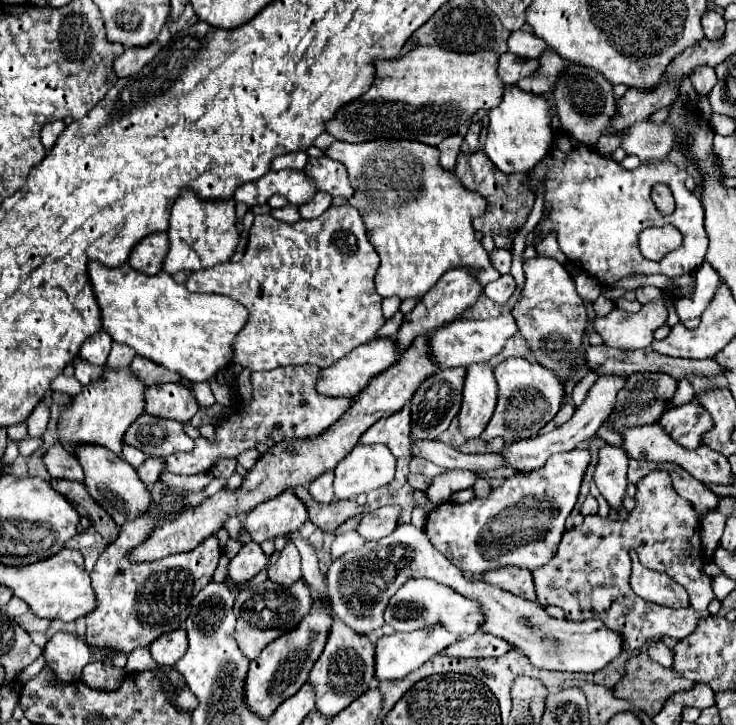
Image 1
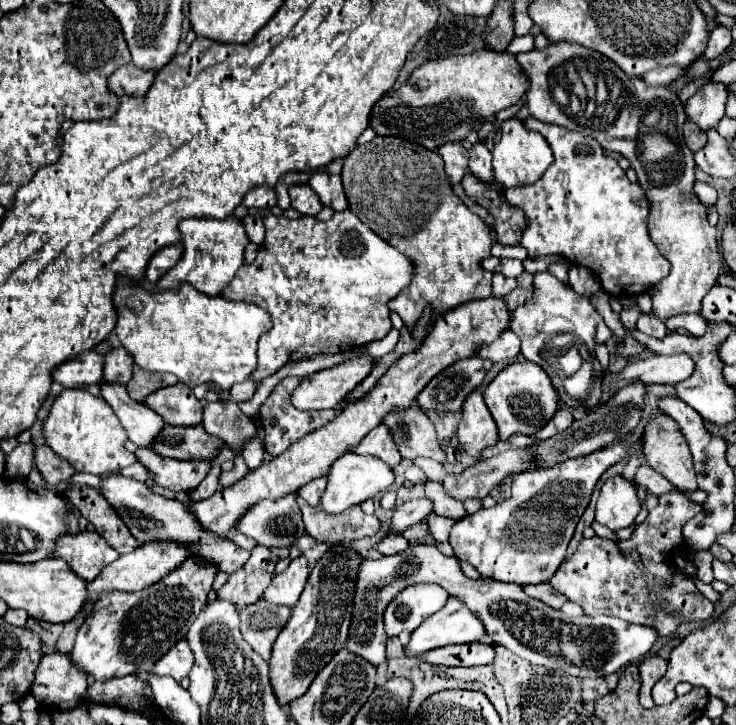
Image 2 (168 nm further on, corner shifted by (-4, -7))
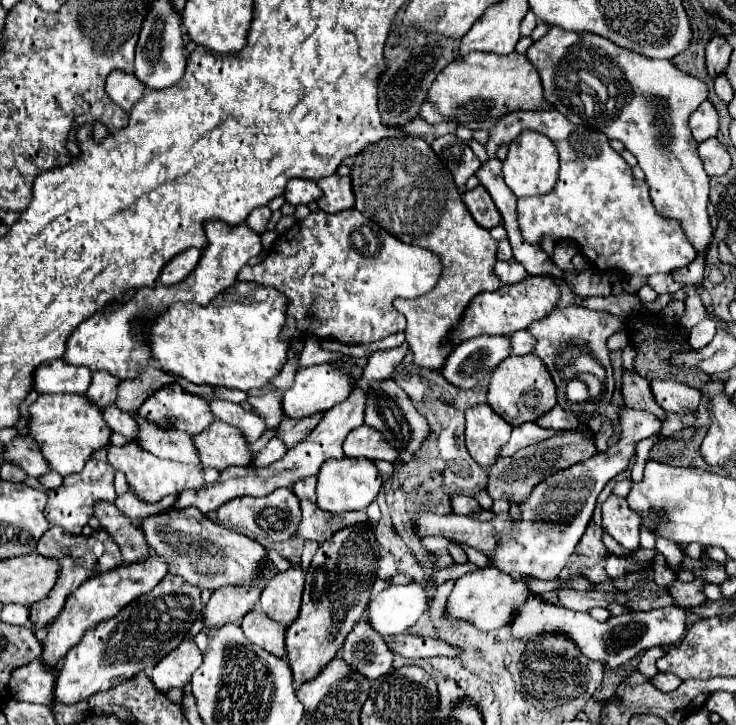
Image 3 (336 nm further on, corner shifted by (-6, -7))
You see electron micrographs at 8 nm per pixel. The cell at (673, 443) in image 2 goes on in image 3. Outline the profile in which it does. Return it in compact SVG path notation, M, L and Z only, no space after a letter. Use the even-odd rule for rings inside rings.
M624 370L622 376L622 394L624 394L624 404L630 408L640 408L654 412L660 420L666 420L666 412L656 404L652 392L650 392L650 382L636 372Z

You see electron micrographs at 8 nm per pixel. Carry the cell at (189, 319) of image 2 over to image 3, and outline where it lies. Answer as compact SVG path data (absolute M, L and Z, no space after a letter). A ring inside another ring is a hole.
M236 282L234 286L220 292L208 306L200 306L194 302L172 304L170 310L154 318L154 324L148 324L146 330L146 340L150 342L154 360L158 360L164 370L174 372L194 384L226 386L242 392L252 392L266 386L270 378L276 376L288 362L290 340L280 340L280 332L286 324L288 300L282 296L282 292L274 288L264 288L264 296L260 298L258 288L258 284Z

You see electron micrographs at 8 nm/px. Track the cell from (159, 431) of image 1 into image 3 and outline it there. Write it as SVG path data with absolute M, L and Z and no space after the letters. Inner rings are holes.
M216 420L202 434L192 438L202 464L216 470L226 470L232 466L244 466L254 460L254 452L248 448L248 440L240 428Z

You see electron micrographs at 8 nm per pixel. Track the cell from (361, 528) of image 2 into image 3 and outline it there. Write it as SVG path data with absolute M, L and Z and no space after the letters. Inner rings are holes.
M310 500L300 502L302 522L298 526L296 536L304 540L316 540L318 544L326 542L336 530L346 526L346 514L330 514L320 510Z

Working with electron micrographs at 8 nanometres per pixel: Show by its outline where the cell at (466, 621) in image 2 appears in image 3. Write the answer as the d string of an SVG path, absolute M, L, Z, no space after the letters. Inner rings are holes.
M494 566L472 570L456 580L454 590L446 602L446 608L452 614L452 618L470 620L482 630L496 630L508 624L516 614L516 608L520 608L532 594L528 588L530 580L532 580L530 576L516 576L516 578L508 576L508 572L502 572Z

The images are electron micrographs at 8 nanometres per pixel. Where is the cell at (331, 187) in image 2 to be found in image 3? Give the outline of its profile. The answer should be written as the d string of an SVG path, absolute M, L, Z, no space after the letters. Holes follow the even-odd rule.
M340 174L326 176L326 180L318 180L318 186L324 192L322 198L318 200L318 206L324 212L336 214L354 206L354 192L352 192L350 176L340 176Z

